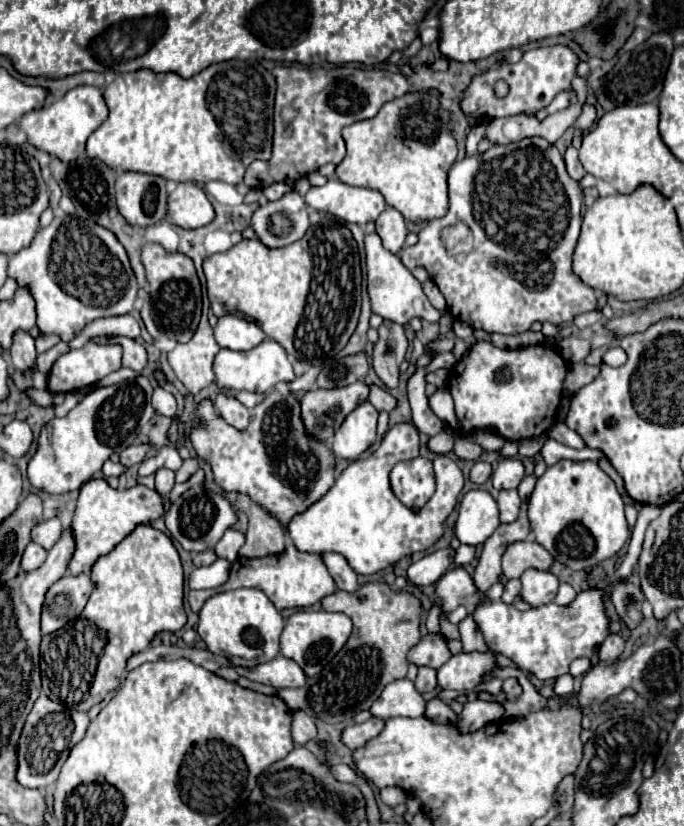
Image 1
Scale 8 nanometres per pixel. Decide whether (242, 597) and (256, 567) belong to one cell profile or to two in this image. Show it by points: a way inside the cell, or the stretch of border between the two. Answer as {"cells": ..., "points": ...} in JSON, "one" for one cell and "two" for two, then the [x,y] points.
{"cells":"two","points":[[198,613],[211,596],[237,588],[256,588],[262,590],[267,595],[267,598],[273,602],[275,608],[280,611]]}

